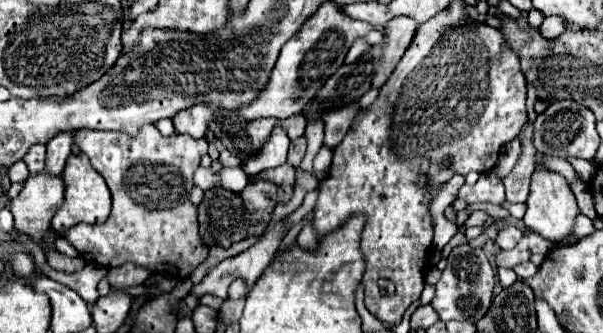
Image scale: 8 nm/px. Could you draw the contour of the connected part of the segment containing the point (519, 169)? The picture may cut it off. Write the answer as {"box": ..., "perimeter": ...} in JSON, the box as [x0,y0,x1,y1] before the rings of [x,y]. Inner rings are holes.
{"box":[503,123,535,203],"perimeter":[[[527,123],[523,131],[525,131],[525,137],[523,137],[521,159],[503,181],[505,191],[507,191],[507,201],[513,201],[513,203],[523,203],[527,199],[529,179],[535,171],[535,147],[531,143],[531,123]]]}

